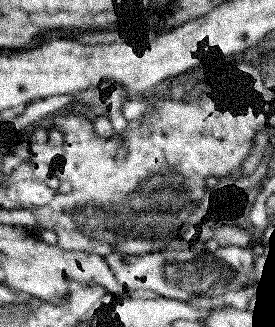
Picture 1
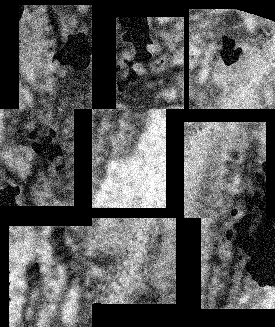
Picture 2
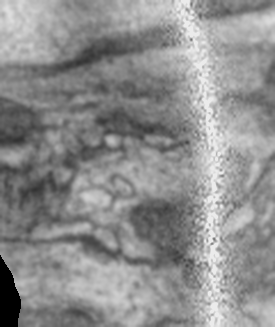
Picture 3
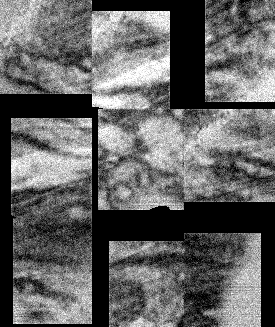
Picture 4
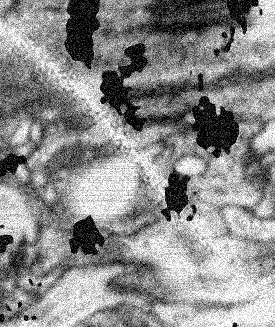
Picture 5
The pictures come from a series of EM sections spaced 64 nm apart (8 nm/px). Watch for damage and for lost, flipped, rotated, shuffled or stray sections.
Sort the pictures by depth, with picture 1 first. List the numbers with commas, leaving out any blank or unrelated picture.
1, 3, 2, 4, 5

